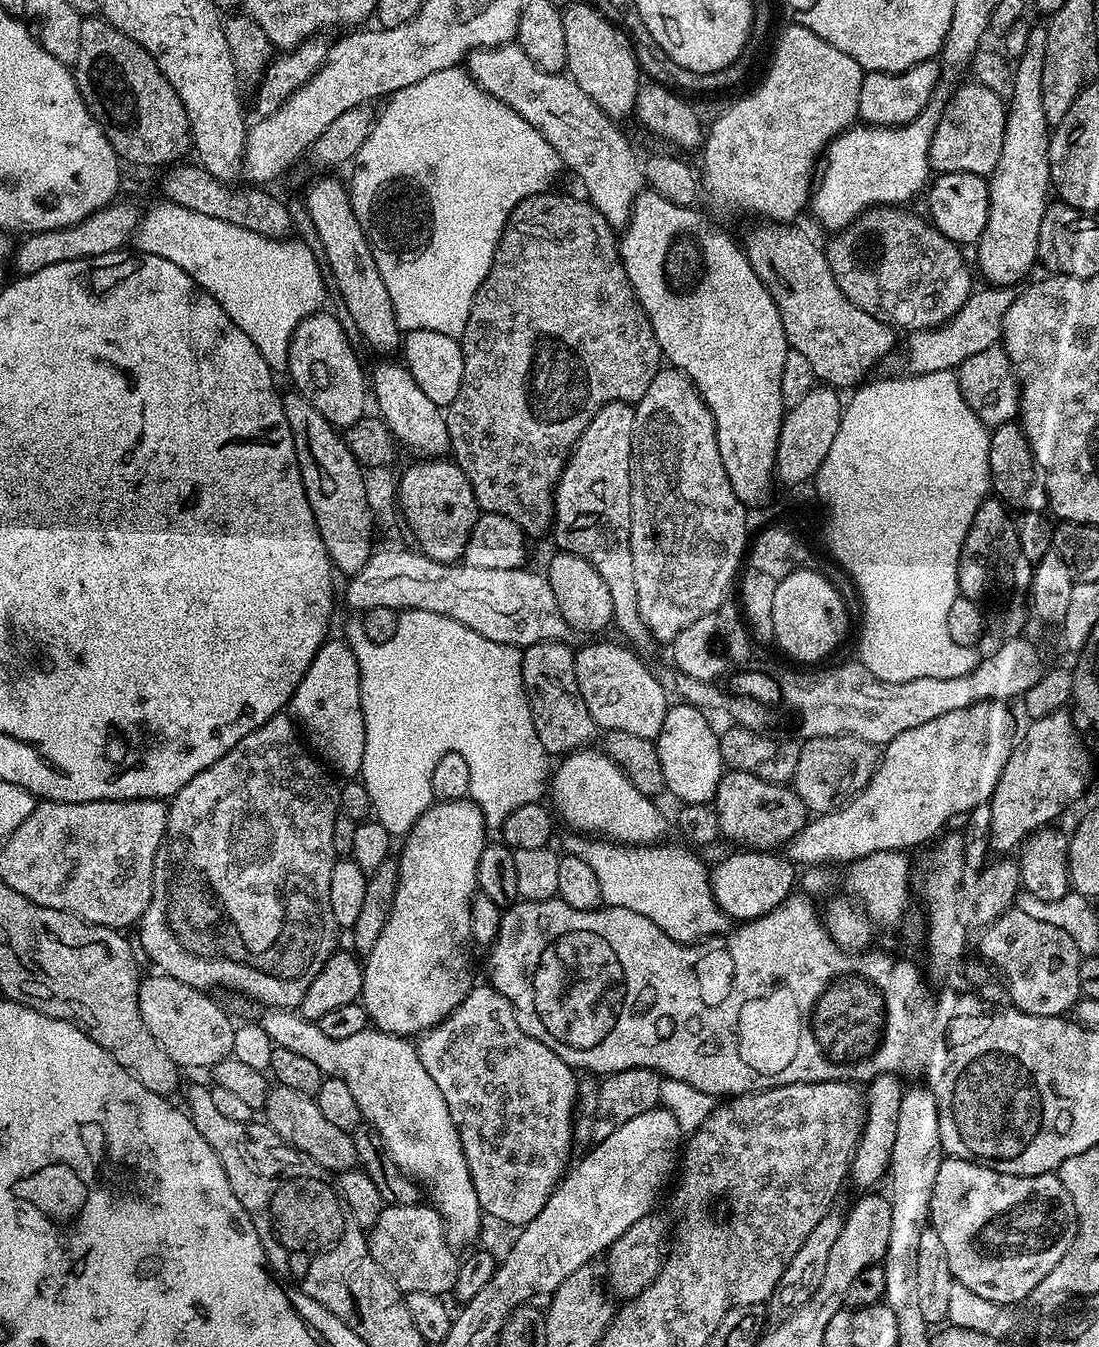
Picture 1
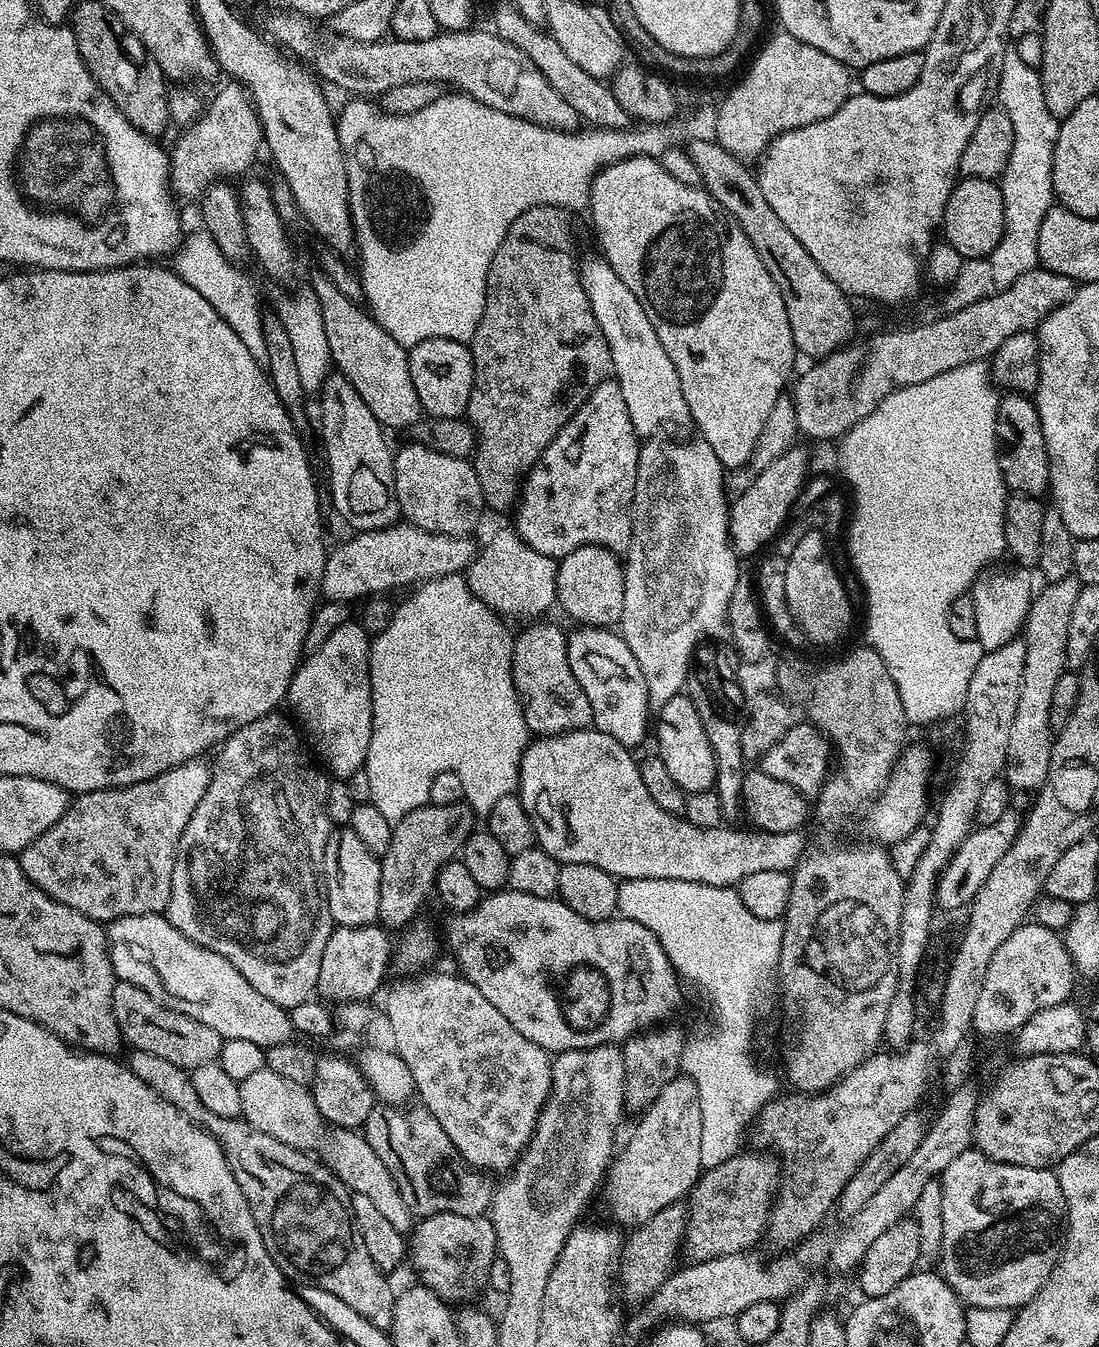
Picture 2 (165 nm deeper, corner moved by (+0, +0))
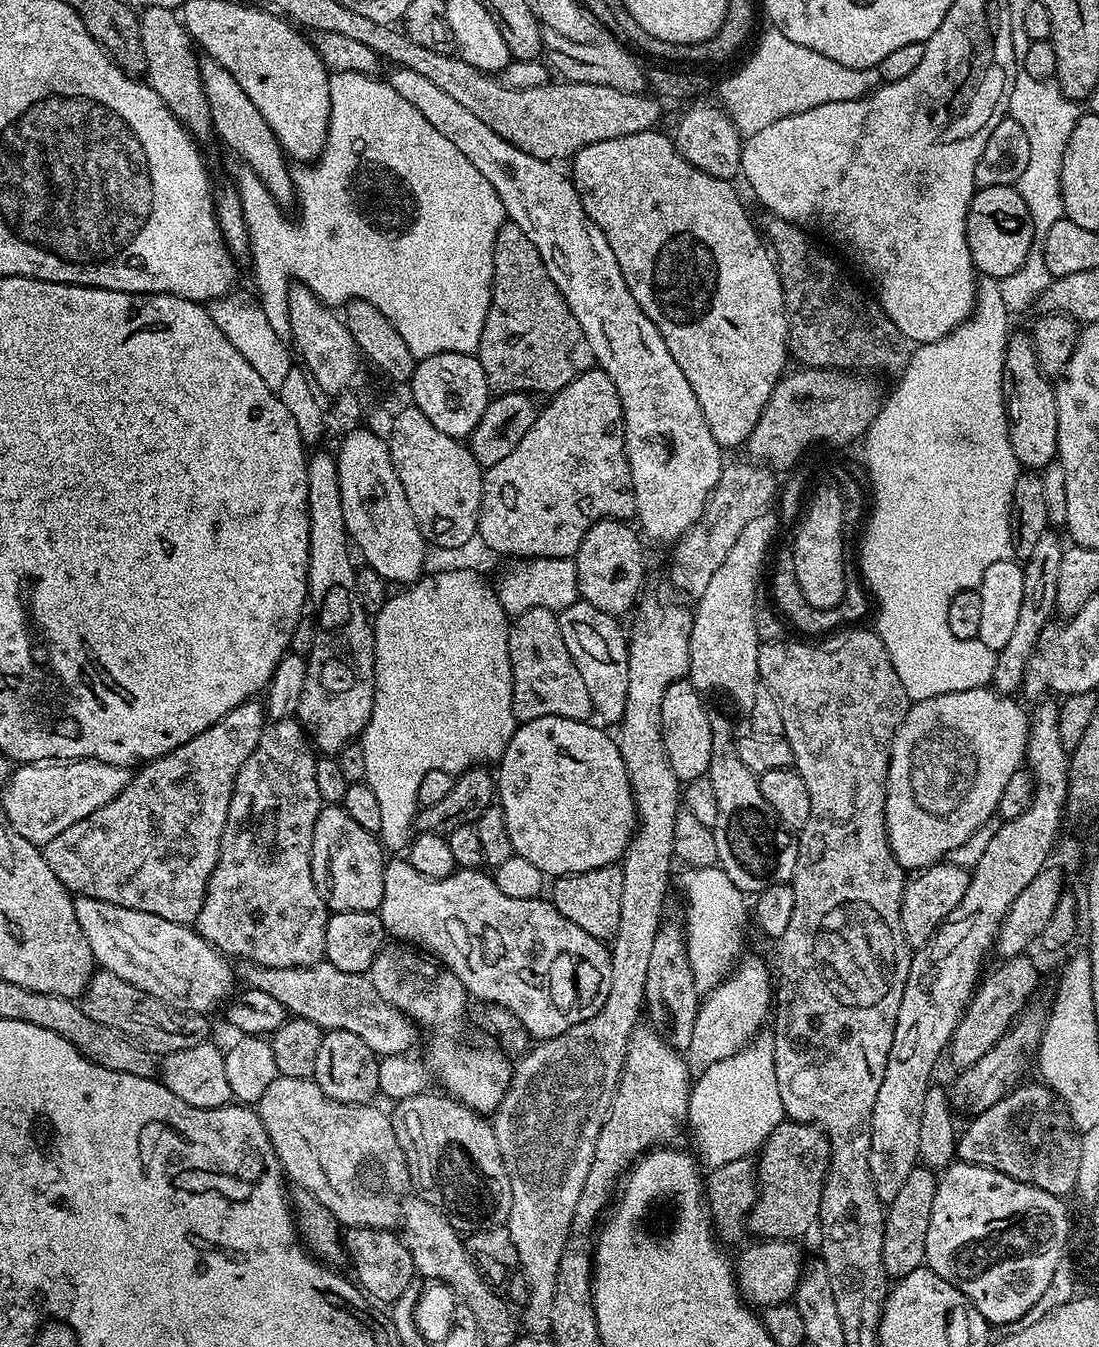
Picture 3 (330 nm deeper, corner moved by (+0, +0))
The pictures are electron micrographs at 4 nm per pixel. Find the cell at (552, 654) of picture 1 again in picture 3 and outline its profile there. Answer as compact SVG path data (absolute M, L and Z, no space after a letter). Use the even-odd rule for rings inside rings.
M538 608L517 615L511 621L508 630L508 649L512 667L512 709L517 721L523 722L547 716L588 720L593 715L586 682L582 682L582 674L578 674L578 666L574 666L574 658L570 658L570 650L566 650L566 642L562 642L560 617L555 611Z

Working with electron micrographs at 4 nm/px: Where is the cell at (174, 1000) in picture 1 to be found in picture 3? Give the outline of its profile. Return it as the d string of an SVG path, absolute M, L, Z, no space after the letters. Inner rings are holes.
M103 970L93 972L88 989L82 997L82 1007L86 1014L90 1014L90 1018L94 1018L94 1022L102 1022L118 1030L153 1054L186 1050L189 1046L198 1046L209 1039L207 1015L199 1012L174 1012L158 998L118 978L118 974L113 972Z

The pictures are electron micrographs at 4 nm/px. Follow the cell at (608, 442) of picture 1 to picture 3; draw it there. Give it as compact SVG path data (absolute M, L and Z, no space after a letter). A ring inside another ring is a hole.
M593 366L582 374L578 374L578 378L574 378L574 382L570 382L549 400L552 401L545 408L543 405L537 411L534 426L530 426L530 430L526 430L526 438L522 438L522 442L518 442L518 446L514 446L514 451L508 457L502 458L502 462L494 462L494 466L490 466L484 472L482 502L476 527L478 540L479 543L484 543L490 551L501 552L504 556L520 556L516 558L575 557L578 546L582 542L586 530L590 530L590 526L609 518L627 521L636 515L636 499L630 474L630 462L624 449L624 411L620 405L618 390L614 390L614 382L610 382L608 375L599 366Z

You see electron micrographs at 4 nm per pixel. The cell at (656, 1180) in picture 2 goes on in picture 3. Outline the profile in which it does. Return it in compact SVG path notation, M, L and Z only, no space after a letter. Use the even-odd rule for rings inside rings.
M746 960L738 965L742 972L729 972L717 988L711 989L710 994L701 999L698 1018L694 1022L694 1034L690 1037L690 1046L686 1049L688 1070L693 1074L704 1072L714 1066L714 1062L732 1057L745 1044L751 1043L753 1033L740 1032L740 1028L760 1030L765 1027L764 1019L767 1016L769 1019L770 1009L774 1004L773 973L758 960Z

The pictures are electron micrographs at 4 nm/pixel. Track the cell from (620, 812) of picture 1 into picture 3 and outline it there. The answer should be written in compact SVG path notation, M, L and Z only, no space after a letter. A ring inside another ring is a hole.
M547 716L546 718L534 718L533 720L523 721L517 727L516 733L510 738L506 750L498 761L500 773L495 773L496 796L502 814L506 818L506 830L510 833L512 851L522 858L530 858L538 870L542 870L545 877L555 878L557 876L569 876L575 872L585 872L601 868L607 864L616 864L623 861L624 852L628 849L628 844L632 841L632 833L635 832L636 822L636 803L632 797L632 787L628 781L626 772L626 762L622 762L620 745L615 739L612 740L603 732L603 727L595 728L588 720L571 720L570 718L558 718L557 716Z

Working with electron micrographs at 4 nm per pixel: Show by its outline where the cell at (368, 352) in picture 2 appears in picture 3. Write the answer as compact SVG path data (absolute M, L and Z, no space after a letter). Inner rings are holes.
M204 56L199 63L202 88L205 90L206 102L210 106L213 133L224 139L225 146L240 159L239 163L249 167L261 179L262 185L266 186L266 190L280 205L288 206L288 203L293 203L296 200L296 187L292 181L293 169L288 168L289 157L281 148L278 138L272 133L270 126L266 126L266 118L262 118L262 114L258 114L258 106L254 106L254 102L250 102L246 90L242 90L242 86L234 79L234 74L230 74L230 70L226 70L226 66L218 66L218 62L214 62L214 58L209 56Z

